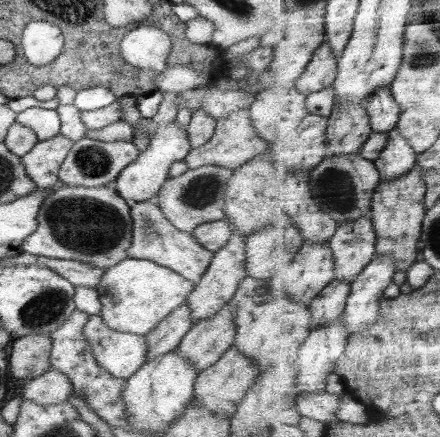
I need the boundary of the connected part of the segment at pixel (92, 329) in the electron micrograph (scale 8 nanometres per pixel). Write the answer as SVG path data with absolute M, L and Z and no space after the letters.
M90 315L82 333L95 361L115 378L129 379L147 361L145 335L113 330L99 315Z

